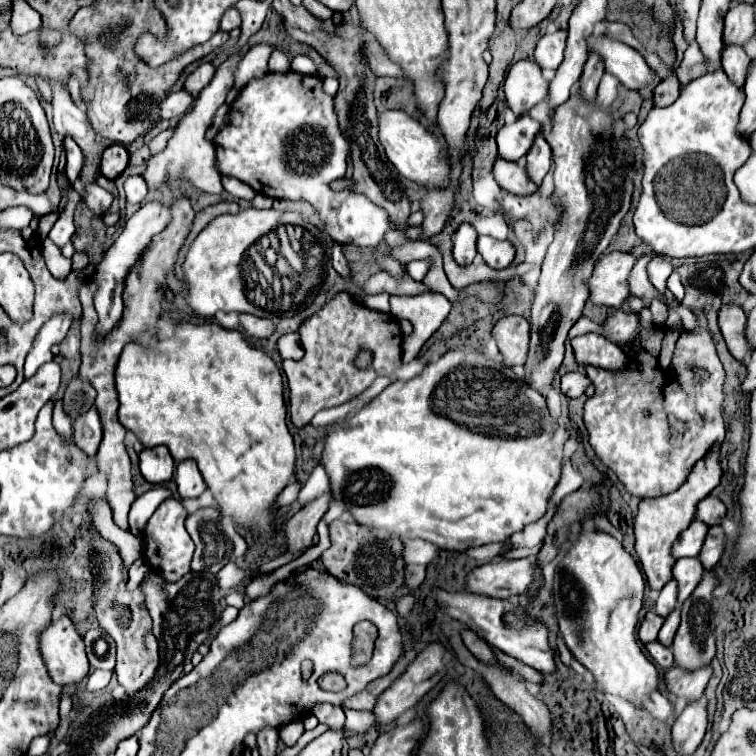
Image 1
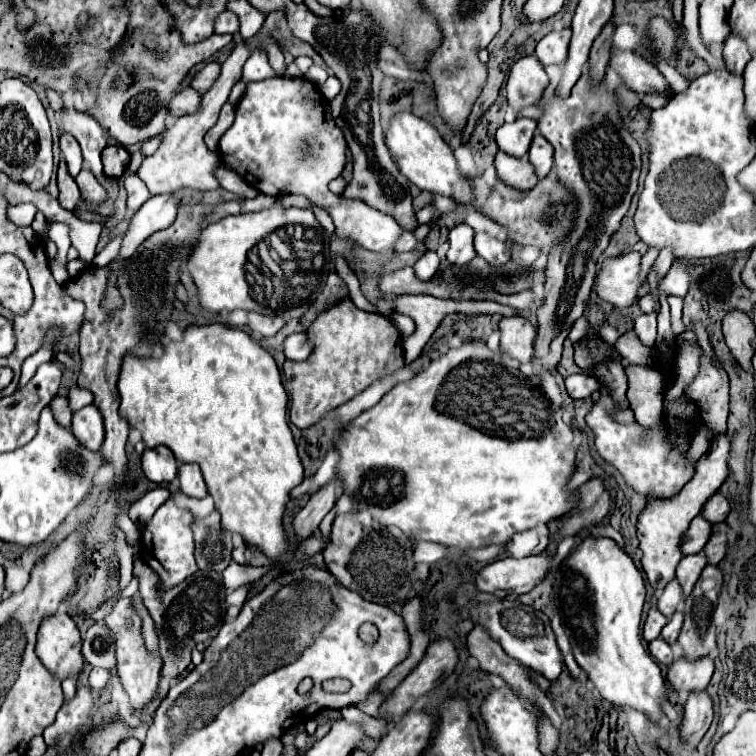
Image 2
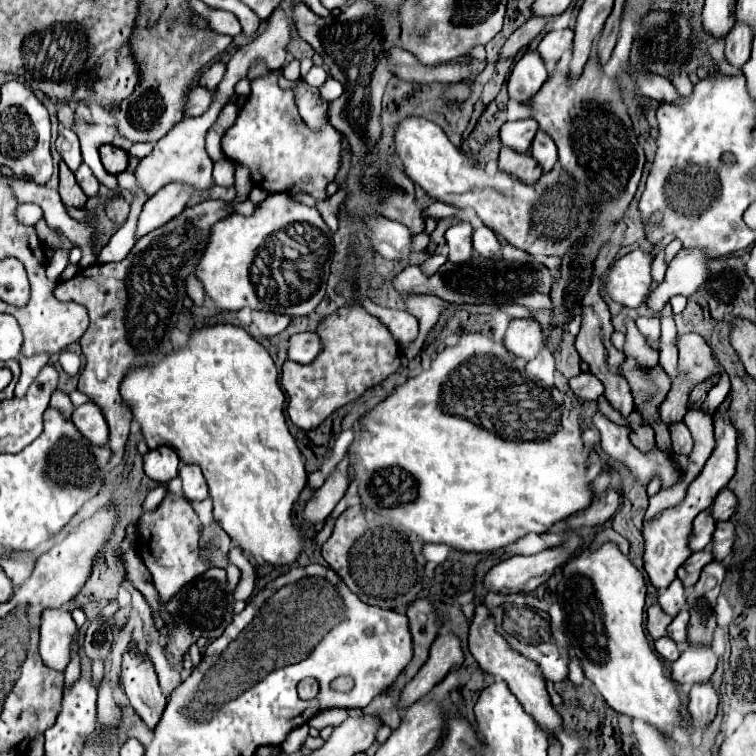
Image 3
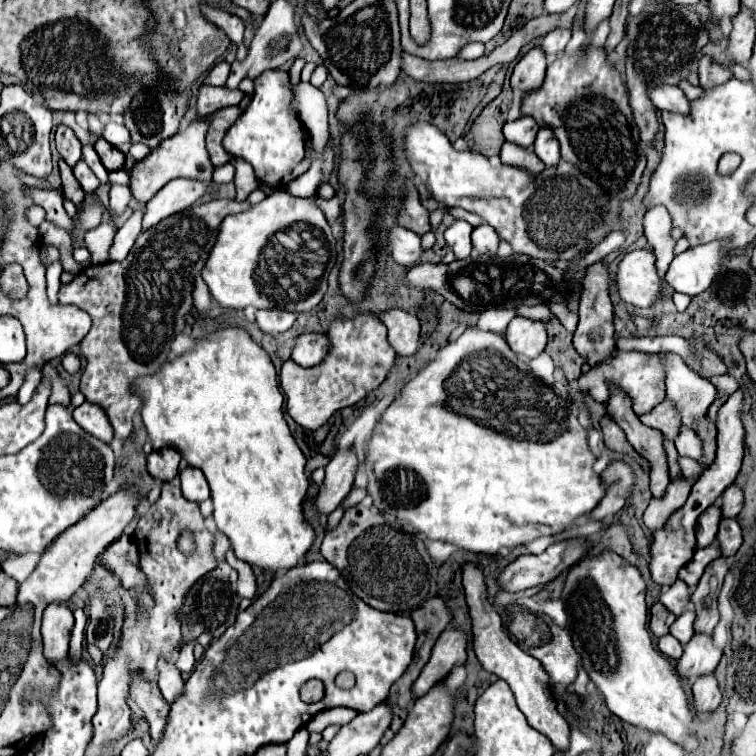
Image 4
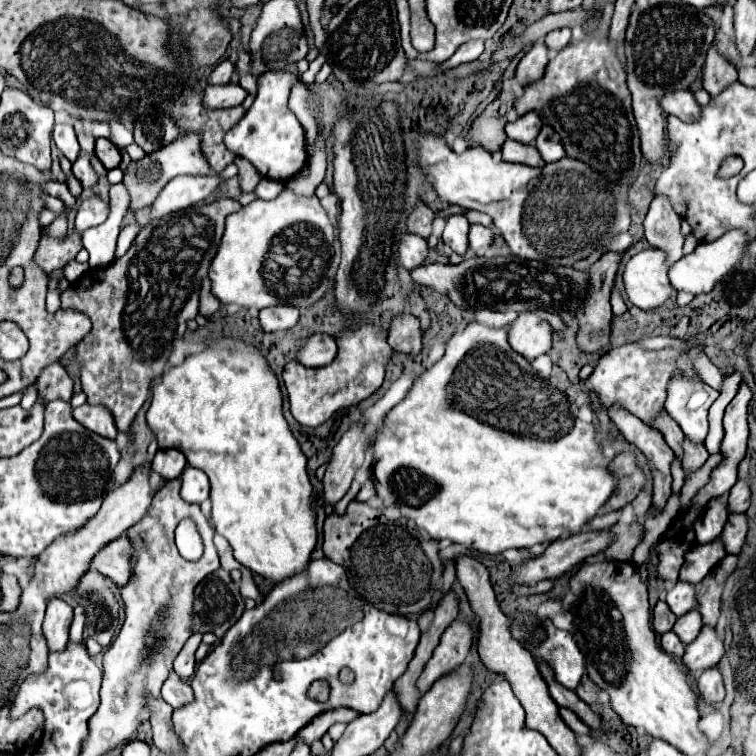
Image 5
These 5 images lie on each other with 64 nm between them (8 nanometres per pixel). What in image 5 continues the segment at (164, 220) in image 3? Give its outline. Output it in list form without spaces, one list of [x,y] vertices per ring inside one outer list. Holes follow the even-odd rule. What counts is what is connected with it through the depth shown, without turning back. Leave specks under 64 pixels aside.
[[[216,174],[210,176],[176,176],[172,182],[164,186],[154,204],[150,206],[150,220],[158,220],[172,212],[184,210],[188,206],[204,200],[212,190],[216,190],[220,178]]]

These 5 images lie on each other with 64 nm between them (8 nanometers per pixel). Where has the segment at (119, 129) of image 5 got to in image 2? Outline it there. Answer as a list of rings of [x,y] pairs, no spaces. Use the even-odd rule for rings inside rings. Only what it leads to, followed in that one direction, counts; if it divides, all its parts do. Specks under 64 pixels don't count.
[[[64,106],[58,116],[58,126],[60,132],[68,132],[78,140],[84,162],[91,172],[95,176],[104,175],[101,154],[108,146],[108,136],[100,128],[100,124],[96,124],[96,120],[90,118],[90,114]]]

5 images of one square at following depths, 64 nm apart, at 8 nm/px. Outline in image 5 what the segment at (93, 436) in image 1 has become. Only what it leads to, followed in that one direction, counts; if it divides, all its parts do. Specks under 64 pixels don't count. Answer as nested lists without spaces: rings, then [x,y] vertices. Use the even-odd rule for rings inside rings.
[[[82,404],[74,410],[74,418],[88,428],[90,432],[96,432],[104,438],[114,440],[116,438],[116,424],[112,420],[112,414],[104,408],[104,406],[90,406],[90,404]]]

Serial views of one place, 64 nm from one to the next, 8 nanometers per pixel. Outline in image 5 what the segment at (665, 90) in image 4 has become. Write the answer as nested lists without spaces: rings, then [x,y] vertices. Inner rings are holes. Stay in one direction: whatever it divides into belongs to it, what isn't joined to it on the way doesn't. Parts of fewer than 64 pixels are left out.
[[[678,90],[678,92],[666,92],[660,96],[660,106],[666,114],[674,114],[684,122],[696,120],[700,116],[700,104],[696,104],[690,90]]]

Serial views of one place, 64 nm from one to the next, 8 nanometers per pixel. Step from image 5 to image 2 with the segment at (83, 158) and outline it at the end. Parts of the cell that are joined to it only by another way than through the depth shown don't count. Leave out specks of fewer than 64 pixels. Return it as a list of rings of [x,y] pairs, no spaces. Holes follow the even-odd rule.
[[[84,168],[78,176],[76,176],[76,184],[80,188],[80,194],[82,194],[82,200],[90,202],[90,204],[102,204],[108,200],[108,194],[106,190],[98,184],[98,180],[94,178],[94,174]]]

